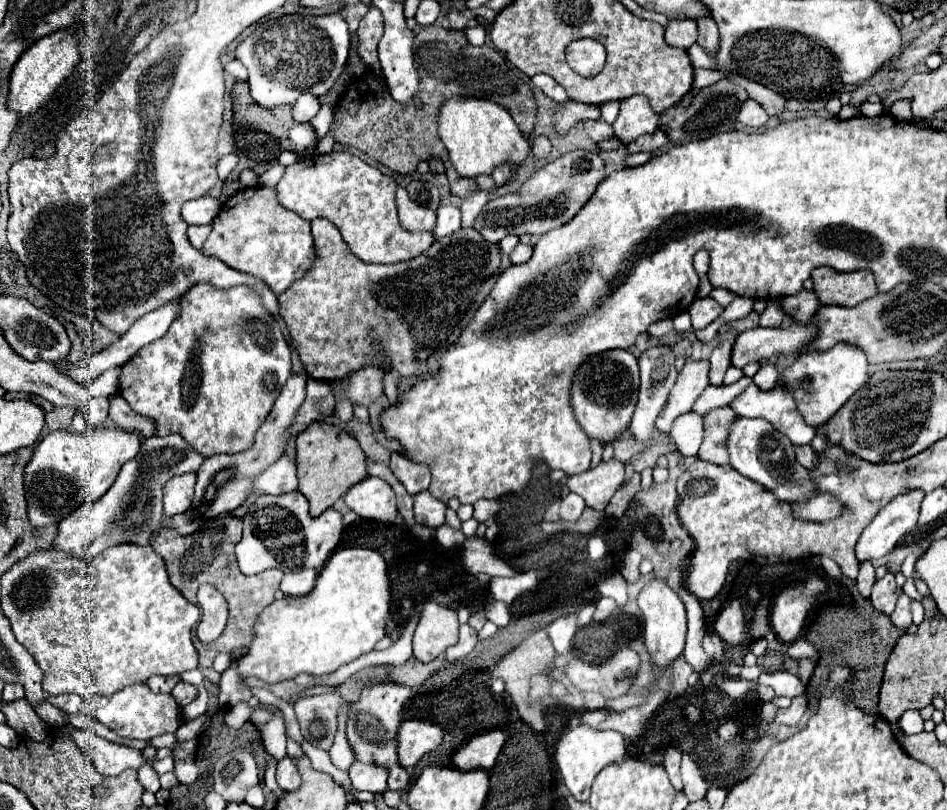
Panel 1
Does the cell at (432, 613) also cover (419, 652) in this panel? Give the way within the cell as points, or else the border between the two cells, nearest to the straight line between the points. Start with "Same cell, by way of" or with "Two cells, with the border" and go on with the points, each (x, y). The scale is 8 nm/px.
Same cell, by way of (425, 633)

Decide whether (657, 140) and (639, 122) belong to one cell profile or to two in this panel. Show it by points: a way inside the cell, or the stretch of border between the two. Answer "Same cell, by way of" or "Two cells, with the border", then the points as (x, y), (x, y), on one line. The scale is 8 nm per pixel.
Two cells, with the border (628, 147), (639, 136), (652, 134), (659, 129)

